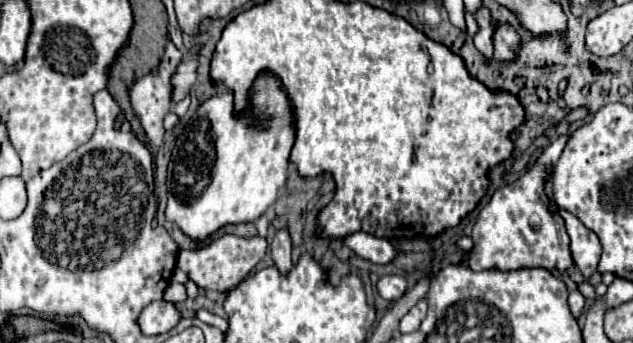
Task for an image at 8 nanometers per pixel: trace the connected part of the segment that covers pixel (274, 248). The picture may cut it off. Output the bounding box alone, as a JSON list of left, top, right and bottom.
[271,230,293,274]

